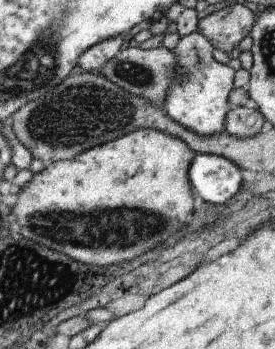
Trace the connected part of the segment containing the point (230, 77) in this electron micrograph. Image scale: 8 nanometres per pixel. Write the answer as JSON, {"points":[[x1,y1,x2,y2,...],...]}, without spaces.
{"points":[[192,32,184,36,179,44,173,47,179,62,175,67,179,79,171,85,171,90,165,99,168,115,185,128,198,132,201,136,222,134,226,131,227,115,231,105,228,97,234,89,234,73,228,65,218,63,214,59,214,46,202,32]]}

